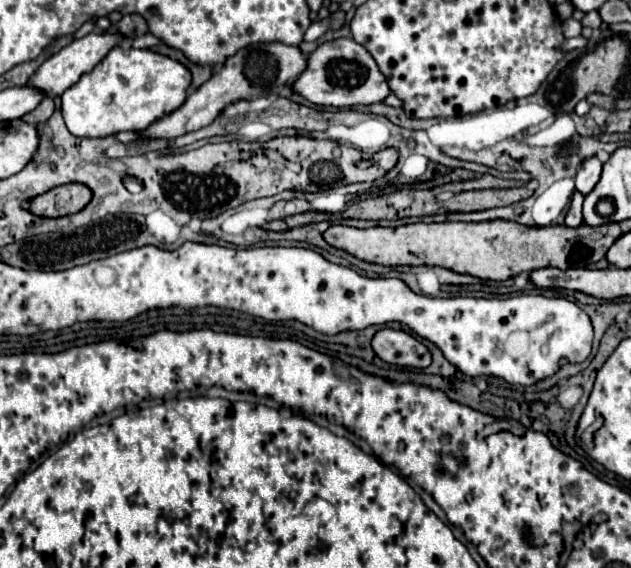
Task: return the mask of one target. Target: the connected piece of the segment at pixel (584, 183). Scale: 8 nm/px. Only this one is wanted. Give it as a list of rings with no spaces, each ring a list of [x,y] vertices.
[[[590,157],[580,165],[576,173],[576,189],[582,195],[588,195],[594,189],[596,181],[600,179],[600,169],[602,169],[602,163],[596,157]]]

